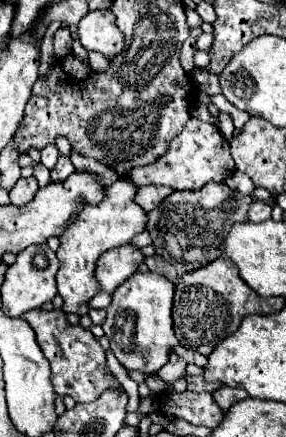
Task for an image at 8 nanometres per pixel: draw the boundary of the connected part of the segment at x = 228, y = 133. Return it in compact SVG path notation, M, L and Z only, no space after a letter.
M220 114L220 132L226 140L230 140L234 136L234 122L232 122L232 116L230 114Z

